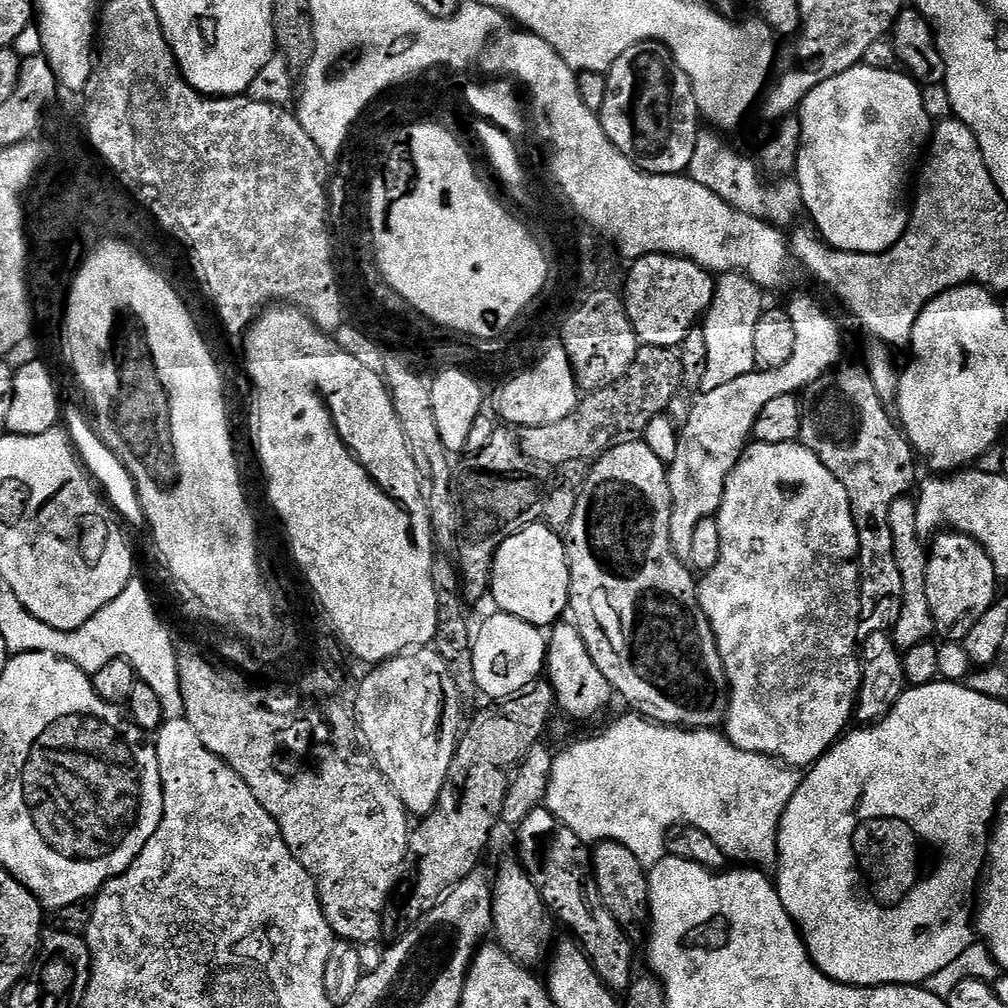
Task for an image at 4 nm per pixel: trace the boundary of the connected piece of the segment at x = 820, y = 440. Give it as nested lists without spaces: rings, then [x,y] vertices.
[[[840,366],[831,374],[815,380],[808,385],[806,395],[802,400],[802,413],[800,416],[800,438],[799,443],[804,444],[810,451],[818,457],[826,466],[826,470],[830,470],[830,474],[834,474],[834,478],[838,478],[838,482],[842,482],[842,486],[846,486],[846,494],[852,503],[852,517],[856,523],[858,530],[858,542],[860,543],[860,622],[864,626],[895,626],[898,622],[898,614],[902,614],[902,602],[904,595],[902,594],[902,570],[898,570],[898,562],[894,558],[894,534],[890,534],[890,506],[894,506],[894,502],[900,496],[909,495],[913,491],[914,485],[917,483],[916,463],[918,457],[908,442],[908,437],[898,427],[897,421],[888,417],[889,409],[882,402],[882,398],[878,398],[878,390],[874,390],[874,382],[870,382],[867,367],[860,368],[844,368]]]

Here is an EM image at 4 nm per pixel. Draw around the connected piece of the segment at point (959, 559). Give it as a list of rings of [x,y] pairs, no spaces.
[[[951,530],[939,533],[928,548],[926,570],[926,602],[930,602],[930,614],[936,623],[935,635],[944,636],[940,638],[948,642],[963,642],[966,634],[970,634],[970,630],[978,623],[978,618],[982,618],[982,614],[986,614],[986,610],[990,610],[990,606],[998,599],[996,584],[998,585],[998,577],[994,562],[973,536]]]

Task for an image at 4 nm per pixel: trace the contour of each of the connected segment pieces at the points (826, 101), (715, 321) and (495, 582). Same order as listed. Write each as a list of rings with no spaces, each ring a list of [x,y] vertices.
[[[861,62],[854,65],[850,70],[846,70],[829,80],[824,80],[818,86],[814,86],[814,90],[810,90],[810,94],[804,100],[804,103],[800,105],[798,109],[799,116],[800,149],[796,155],[794,179],[802,190],[804,212],[807,215],[812,215],[813,222],[811,221],[811,223],[814,225],[820,239],[828,247],[836,249],[837,252],[857,252],[858,254],[874,254],[876,256],[880,252],[893,248],[904,236],[904,231],[908,228],[910,219],[910,185],[913,183],[914,173],[917,171],[918,165],[921,163],[922,157],[925,155],[932,139],[934,121],[926,110],[924,88],[903,70],[873,70],[871,66],[866,66]]]
[[[725,272],[716,280],[716,293],[712,304],[702,320],[704,337],[706,338],[706,378],[704,379],[704,392],[718,390],[718,386],[727,386],[735,380],[742,380],[745,376],[757,371],[754,350],[754,330],[758,320],[766,309],[764,303],[765,293],[752,279],[742,272]]]
[[[547,523],[529,524],[521,532],[515,532],[503,540],[496,551],[496,560],[492,563],[490,596],[496,599],[495,607],[508,616],[533,624],[541,630],[547,629],[563,617],[560,615],[564,611],[569,611],[571,585],[565,541],[561,533],[549,528]]]

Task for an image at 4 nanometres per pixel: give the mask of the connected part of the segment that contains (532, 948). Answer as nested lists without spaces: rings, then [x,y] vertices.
[[[519,859],[504,860],[500,864],[500,869],[495,869],[492,920],[495,935],[500,935],[498,937],[500,947],[506,949],[521,964],[533,966],[532,964],[538,963],[539,960],[549,959],[558,940],[558,935],[556,936],[558,924],[552,909],[542,898],[538,886],[532,881]]]

